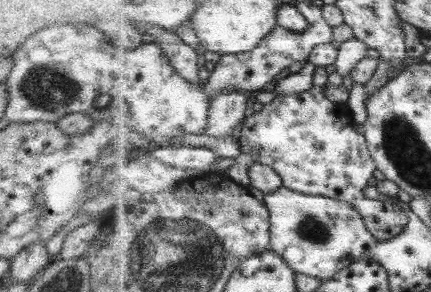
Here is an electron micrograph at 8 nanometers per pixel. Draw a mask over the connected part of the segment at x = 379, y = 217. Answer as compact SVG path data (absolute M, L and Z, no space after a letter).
M314 85L302 94L276 95L271 103L264 105L262 112L254 113L243 122L239 144L243 154L252 155L258 164L270 166L283 179L283 187L299 193L339 198L353 204L364 217L368 230L375 238L384 242L402 235L409 216L398 204L366 198L362 190L368 186L368 180L374 178L378 169L375 158L372 158L364 134L356 130L350 114L344 114L342 104L336 104L326 98L324 87Z

